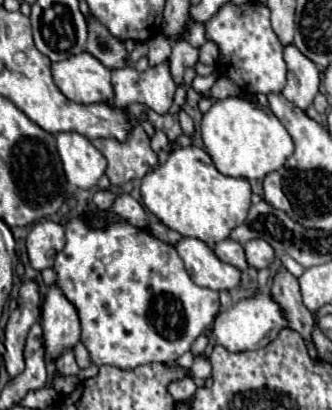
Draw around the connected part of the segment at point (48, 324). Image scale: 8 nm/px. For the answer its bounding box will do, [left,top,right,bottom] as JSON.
[41,284,81,358]

